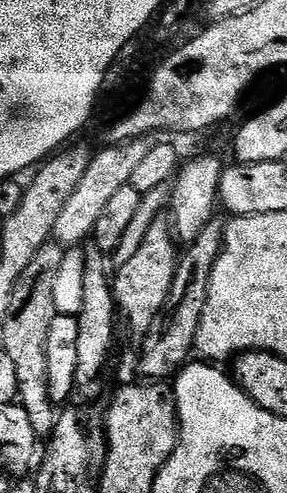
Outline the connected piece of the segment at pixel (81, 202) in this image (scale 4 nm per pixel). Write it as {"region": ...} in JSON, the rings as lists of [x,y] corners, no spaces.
{"region":[[[139,138],[131,142],[109,145],[109,148],[100,154],[94,154],[89,169],[81,179],[81,183],[77,185],[77,191],[73,193],[69,203],[65,203],[61,216],[57,218],[57,227],[53,234],[54,240],[64,247],[82,246],[94,234],[97,219],[101,219],[101,211],[105,211],[109,199],[113,199],[114,193],[121,187],[130,184],[134,169],[142,164],[142,160],[149,155],[152,146],[150,138]]]}

